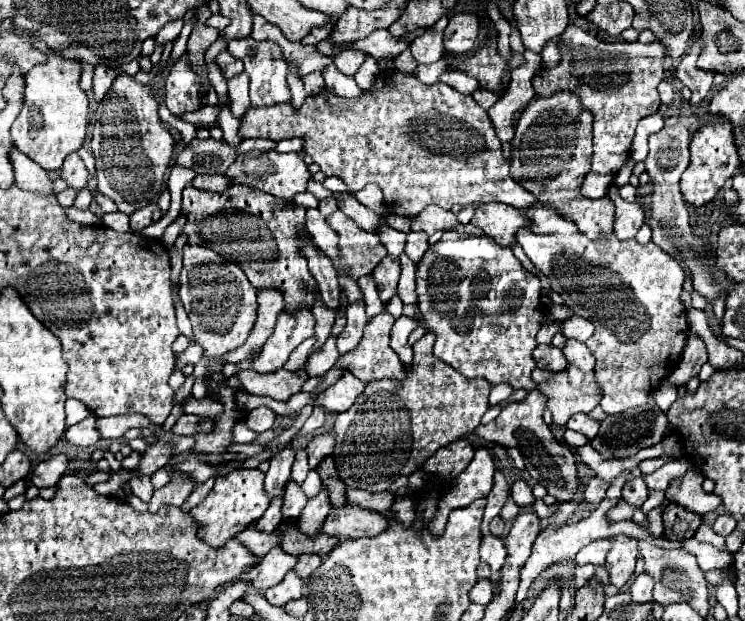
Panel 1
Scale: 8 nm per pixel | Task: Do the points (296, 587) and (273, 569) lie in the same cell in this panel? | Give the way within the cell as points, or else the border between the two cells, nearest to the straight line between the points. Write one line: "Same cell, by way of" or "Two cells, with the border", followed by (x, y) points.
Two cells, with the border (263, 593), (270, 587), (280, 583), (280, 581), (283, 581), (286, 573), (293, 570)

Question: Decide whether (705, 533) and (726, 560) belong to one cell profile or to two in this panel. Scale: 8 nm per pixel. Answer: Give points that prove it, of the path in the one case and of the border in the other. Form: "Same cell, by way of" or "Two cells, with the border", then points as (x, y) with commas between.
Two cells, with the border (694, 536), (698, 541), (709, 543), (710, 545), (716, 547), (716, 549), (726, 550)

